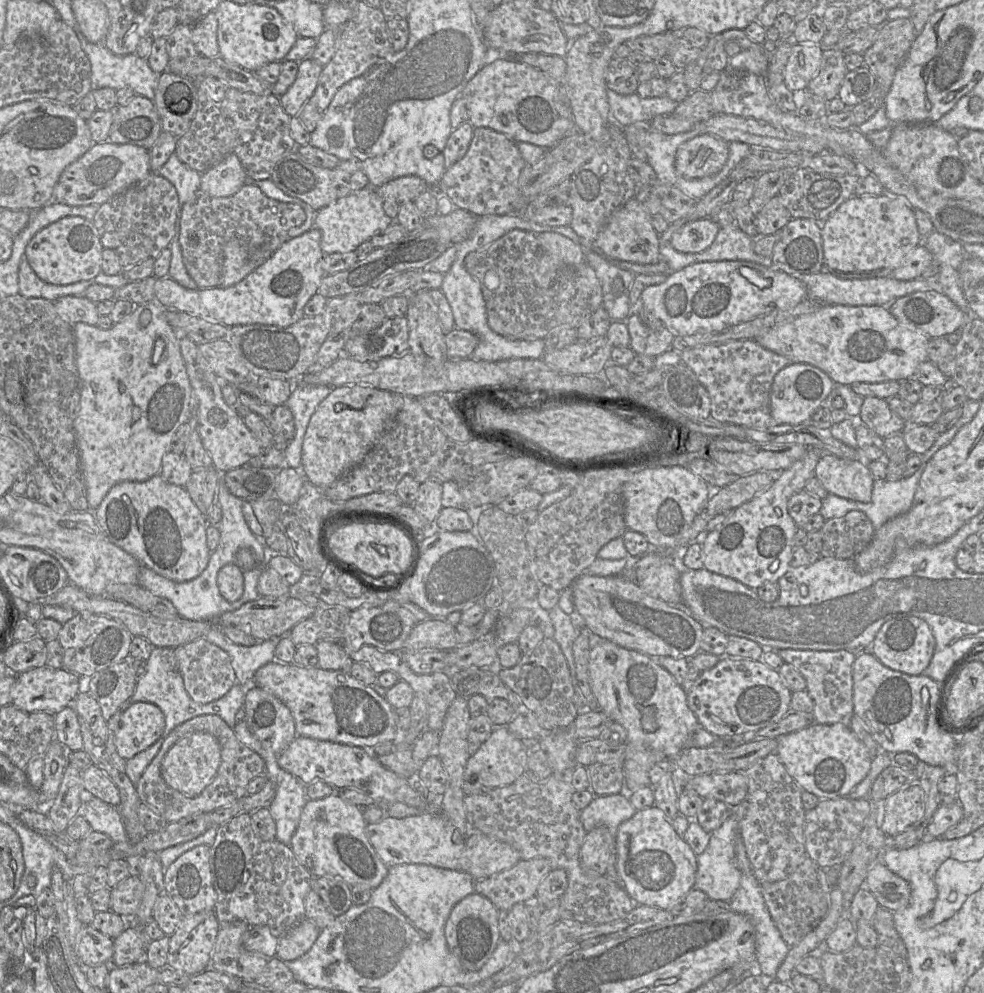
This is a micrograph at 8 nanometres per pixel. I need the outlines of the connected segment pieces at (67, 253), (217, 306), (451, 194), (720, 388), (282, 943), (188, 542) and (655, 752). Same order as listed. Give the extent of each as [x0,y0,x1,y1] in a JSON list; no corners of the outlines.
[[24,216,103,285],[155,227,326,327],[439,127,526,215],[680,339,790,428],[276,920,321,961],[94,474,211,581],[589,640,700,792]]

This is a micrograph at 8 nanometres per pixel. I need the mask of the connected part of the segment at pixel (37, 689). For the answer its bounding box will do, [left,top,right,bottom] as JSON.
[11,665,83,714]

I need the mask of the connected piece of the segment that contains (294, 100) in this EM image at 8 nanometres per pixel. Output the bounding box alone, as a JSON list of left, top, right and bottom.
[279,58,323,117]

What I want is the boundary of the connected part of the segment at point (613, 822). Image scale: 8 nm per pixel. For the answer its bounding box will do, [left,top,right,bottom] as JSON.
[580,794,636,836]

